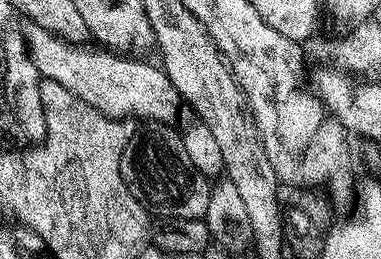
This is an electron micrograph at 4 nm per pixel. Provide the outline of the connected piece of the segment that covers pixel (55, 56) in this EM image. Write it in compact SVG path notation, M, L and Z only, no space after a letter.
M30 24L28 28L23 33L25 44L44 80L67 87L67 91L109 117L145 117L141 119L149 123L176 122L179 96L160 64L148 65L145 59L118 55L89 43L73 45L38 25Z

